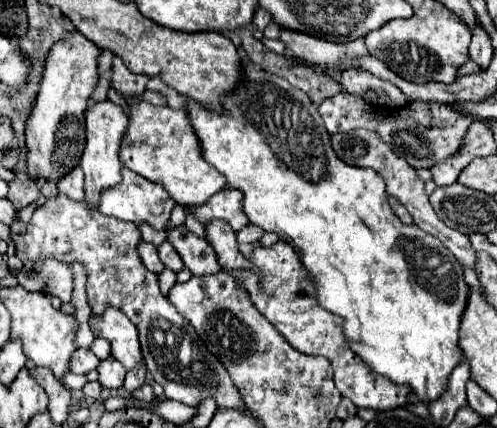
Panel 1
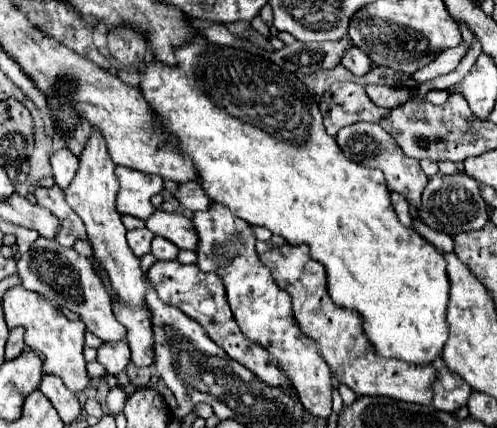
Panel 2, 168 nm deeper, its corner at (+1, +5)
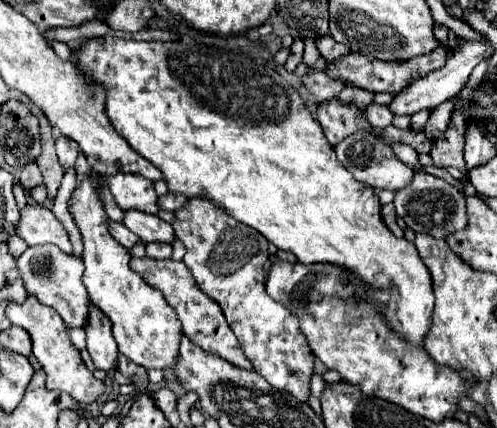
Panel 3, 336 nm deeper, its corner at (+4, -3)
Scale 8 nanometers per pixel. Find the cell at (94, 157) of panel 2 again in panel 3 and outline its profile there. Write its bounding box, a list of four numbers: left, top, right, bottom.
[68,176,180,370]

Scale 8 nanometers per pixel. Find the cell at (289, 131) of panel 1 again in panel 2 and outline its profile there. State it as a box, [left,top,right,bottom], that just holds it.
[141,38,449,364]

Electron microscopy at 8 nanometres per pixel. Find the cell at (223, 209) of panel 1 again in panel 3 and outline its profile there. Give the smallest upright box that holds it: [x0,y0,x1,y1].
[158,194,188,212]

